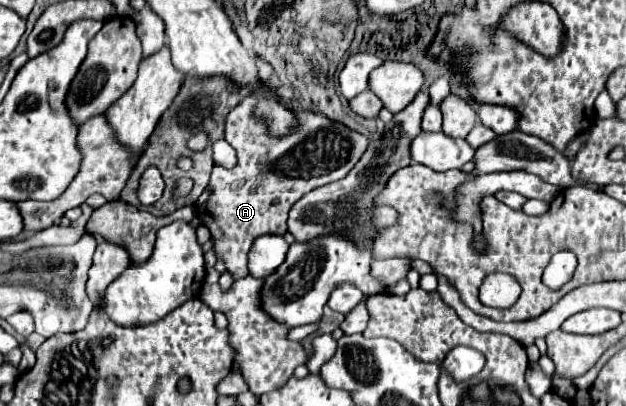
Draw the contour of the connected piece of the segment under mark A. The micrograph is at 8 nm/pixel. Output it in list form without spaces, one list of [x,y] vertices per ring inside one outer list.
[[[246,97],[228,113],[224,139],[236,149],[238,163],[232,169],[214,165],[208,183],[210,197],[206,203],[196,205],[196,215],[210,229],[210,237],[214,239],[216,259],[224,261],[226,271],[234,279],[246,277],[248,251],[256,237],[264,233],[284,235],[292,203],[316,187],[346,177],[368,147],[364,135],[326,119],[324,115],[308,113],[296,101],[288,99],[286,105],[298,113],[300,129],[282,139],[266,137],[264,123],[252,115],[254,103],[254,97]]]

